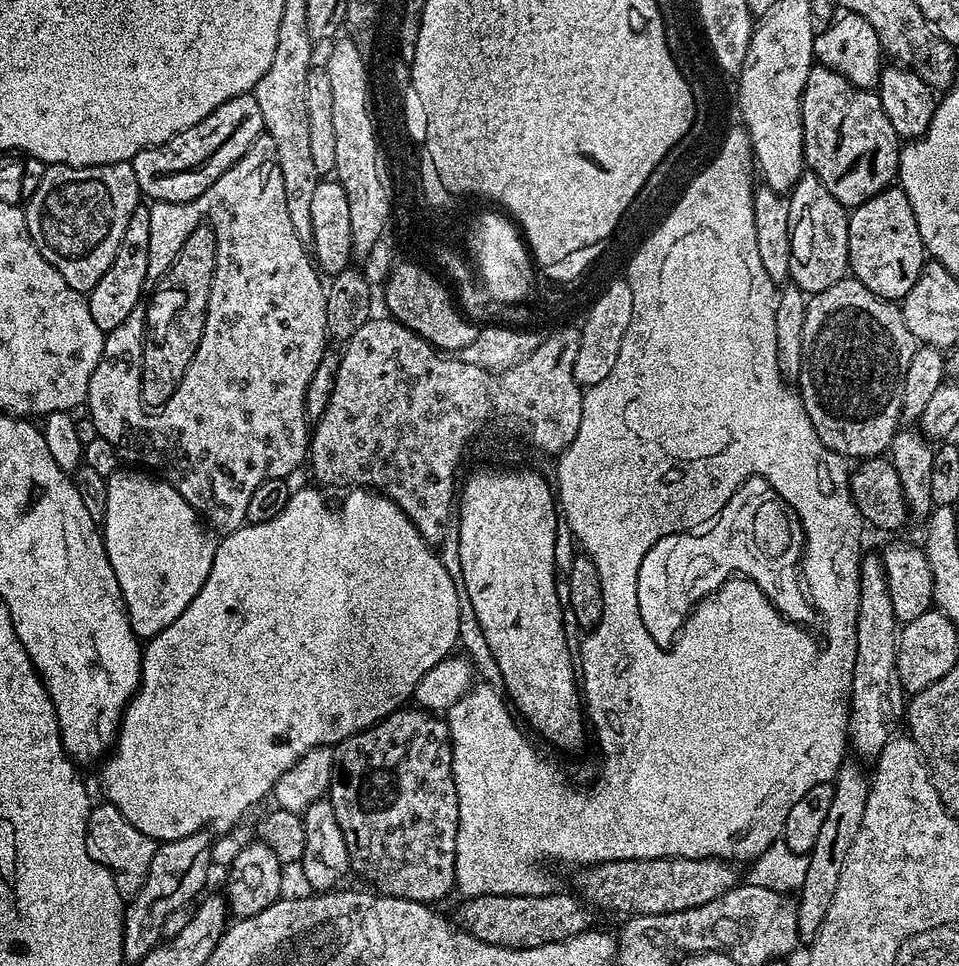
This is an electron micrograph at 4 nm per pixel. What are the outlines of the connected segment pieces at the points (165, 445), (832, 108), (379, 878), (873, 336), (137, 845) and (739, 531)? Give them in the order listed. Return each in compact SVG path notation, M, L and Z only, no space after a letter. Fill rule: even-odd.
M261 134L244 157L227 168L198 198L186 202L161 200L153 203L148 213L148 270L152 274L168 271L169 263L182 250L182 242L194 234L199 224L207 221L216 235L216 269L200 345L170 402L157 412L146 410L140 402L140 358L146 312L143 307L130 310L126 322L114 326L104 337L102 358L94 366L94 374L90 374L87 415L94 422L96 435L106 438L117 452L141 460L145 469L167 480L217 533L237 532L246 523L250 494L262 482L291 477L291 472L309 459L310 421L304 413L304 399L326 347L326 284L309 249L294 234L286 210L278 154L266 134Z
M813 66L802 94L802 130L807 171L817 176L822 186L826 186L826 190L830 190L830 194L834 194L834 198L838 198L838 202L845 208L857 208L897 179L902 140L896 135L894 126L890 126L890 118L886 118L882 102L875 91L854 86L834 70Z
M415 706L405 707L398 712L391 712L384 720L370 726L365 732L355 732L350 738L335 745L332 754L332 786L330 799L334 806L334 818L342 826L342 838L346 838L348 859L368 880L373 880L375 891L382 896L397 896L414 902L432 906L435 900L444 900L453 895L456 886L456 839L458 838L458 790L454 786L452 773L452 735L448 733L447 719L431 712L425 712ZM408 868L408 880L396 880L396 872Z
M854 278L839 280L834 282L834 286L830 286L830 290L822 290L808 296L806 326L802 326L802 366L800 367L798 381L798 395L804 404L804 409L814 426L814 430L818 434L818 438L827 448L834 450L839 456L845 457L852 462L871 460L874 456L884 456L891 449L892 440L898 431L898 421L902 410L906 370L910 366L910 358L914 358L914 350L917 346L918 341L912 337L906 322L902 318L899 303L878 298L870 290L866 290L866 286L862 286L862 282L858 282Z
M101 802L93 807L88 819L87 852L100 865L111 869L117 895L125 898L135 896L149 873L150 861L157 847L157 841L142 834L137 827L131 826L129 820L113 804Z
M751 476L742 482L728 499L728 505L700 531L670 534L659 540L648 551L646 558L642 558L642 566L638 566L638 610L644 623L657 628L669 628L680 621L686 622L691 608L702 594L720 591L724 583L733 578L753 580L784 619L801 626L813 623L816 612L802 587L800 569L804 554L804 531L798 514L784 503L784 499L772 489L768 480L763 480L761 476Z

